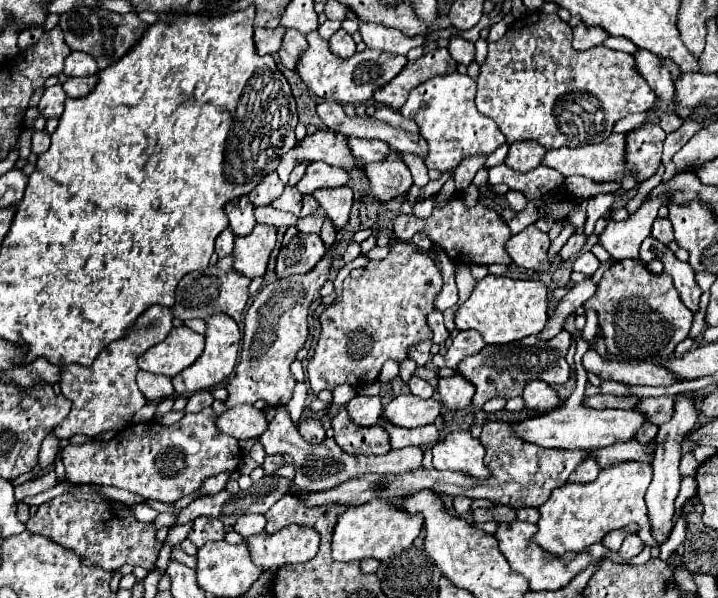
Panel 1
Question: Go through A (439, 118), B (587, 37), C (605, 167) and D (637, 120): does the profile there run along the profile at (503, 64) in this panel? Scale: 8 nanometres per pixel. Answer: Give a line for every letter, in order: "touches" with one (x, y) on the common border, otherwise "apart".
A: touches (487, 116)
B: touches (581, 50)
C: touches (580, 146)
D: touches (625, 116)

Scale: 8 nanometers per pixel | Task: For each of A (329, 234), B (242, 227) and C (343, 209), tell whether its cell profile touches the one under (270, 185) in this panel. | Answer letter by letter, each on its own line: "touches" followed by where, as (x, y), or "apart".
A: apart
B: touches (250, 201)
C: apart

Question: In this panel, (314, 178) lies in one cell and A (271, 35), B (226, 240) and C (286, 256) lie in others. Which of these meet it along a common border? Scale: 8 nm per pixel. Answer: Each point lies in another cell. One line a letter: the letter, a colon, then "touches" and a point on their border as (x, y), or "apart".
A: apart
B: apart
C: apart

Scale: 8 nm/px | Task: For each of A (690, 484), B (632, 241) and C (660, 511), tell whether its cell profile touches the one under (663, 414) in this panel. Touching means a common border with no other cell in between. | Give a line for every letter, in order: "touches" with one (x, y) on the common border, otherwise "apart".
A: apart
B: apart
C: touches (671, 415)

